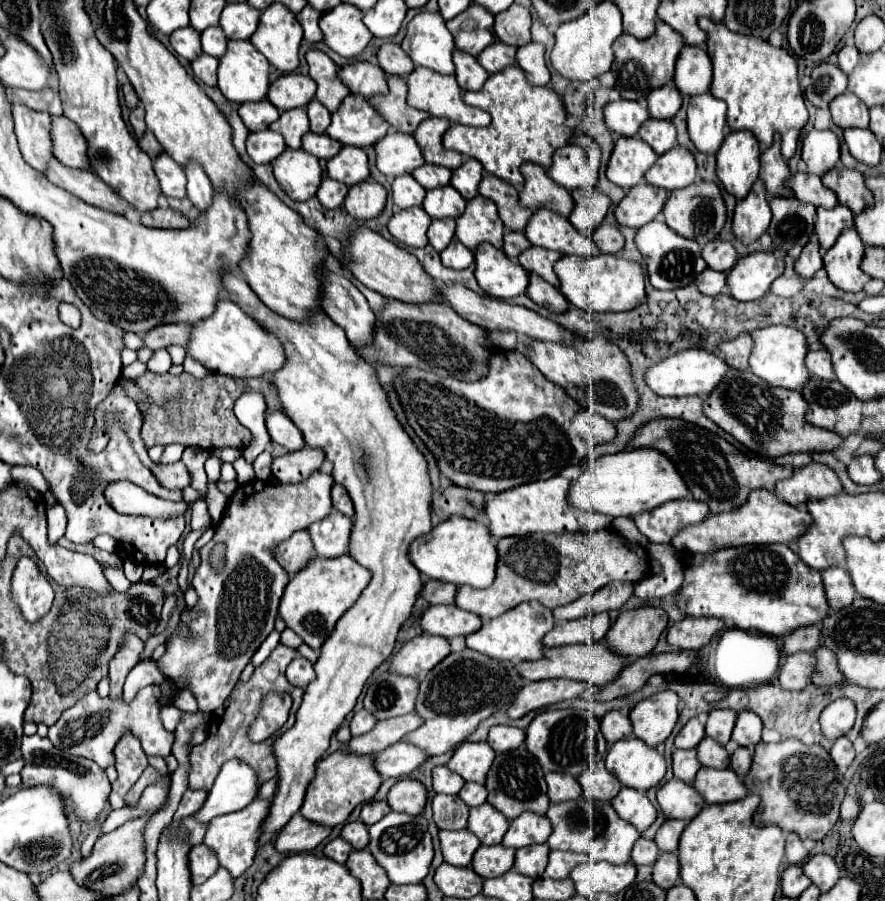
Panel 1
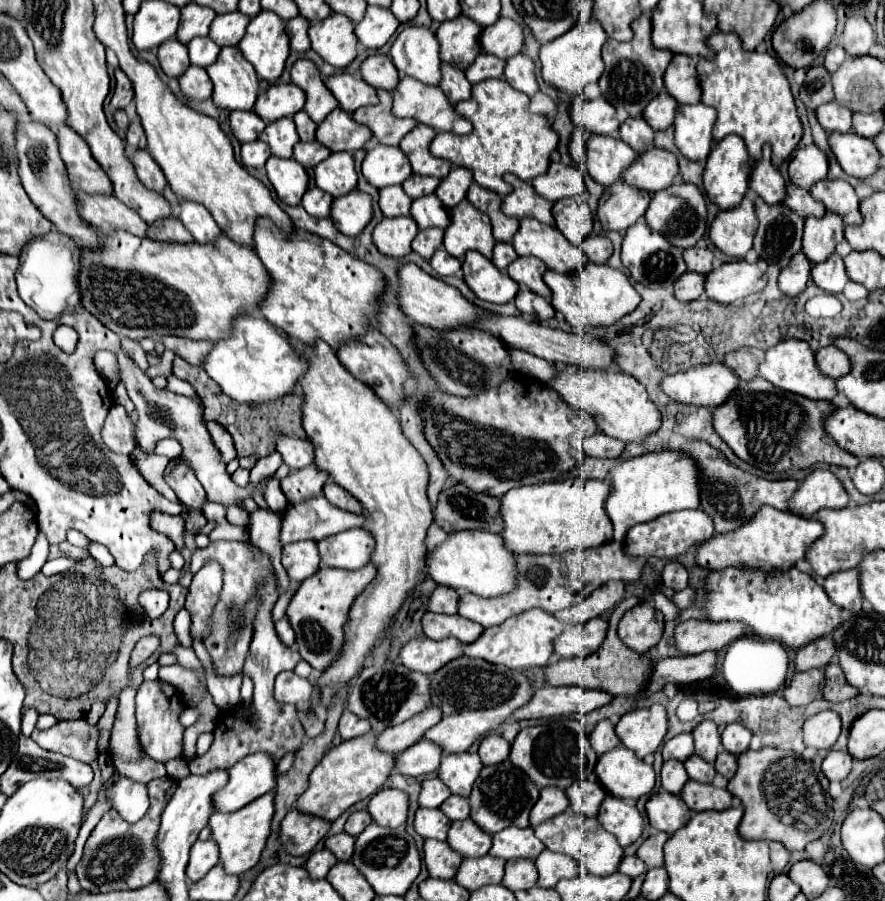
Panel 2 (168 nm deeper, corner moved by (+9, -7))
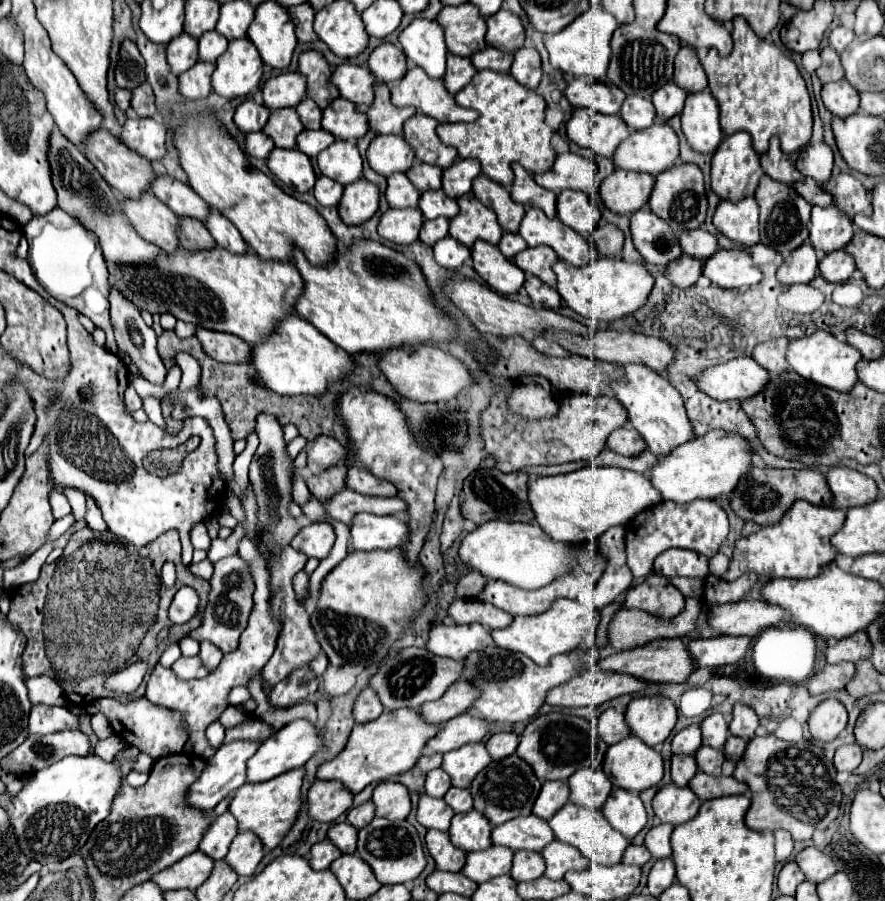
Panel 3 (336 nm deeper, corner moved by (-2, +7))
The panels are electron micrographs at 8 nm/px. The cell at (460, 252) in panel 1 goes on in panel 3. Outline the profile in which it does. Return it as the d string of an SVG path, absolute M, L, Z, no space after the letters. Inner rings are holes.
M449 236L439 240L433 246L433 252L435 252L437 264L445 266L447 270L457 270L471 258L471 252L467 248L463 248L463 244L459 244L457 240L451 240Z

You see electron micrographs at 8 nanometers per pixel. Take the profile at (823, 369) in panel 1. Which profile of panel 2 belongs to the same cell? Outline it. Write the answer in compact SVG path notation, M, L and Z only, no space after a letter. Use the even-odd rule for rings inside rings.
M836 346L820 348L816 352L816 364L818 364L820 374L824 374L828 378L840 378L840 376L848 374L848 370L850 370L848 356L842 350L838 350Z

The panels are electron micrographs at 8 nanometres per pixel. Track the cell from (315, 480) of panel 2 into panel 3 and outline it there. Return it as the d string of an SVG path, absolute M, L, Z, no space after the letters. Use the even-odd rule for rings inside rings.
M339 464L335 468L327 468L319 476L307 478L307 486L311 494L323 504L325 500L331 500L337 492L345 490L345 478L347 478L347 466Z

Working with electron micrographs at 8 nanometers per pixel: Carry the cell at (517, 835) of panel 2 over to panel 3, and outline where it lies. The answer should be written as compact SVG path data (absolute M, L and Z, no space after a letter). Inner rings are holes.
M529 814L495 826L491 840L495 846L507 846L511 850L541 852L549 842L555 840L555 836L543 818Z

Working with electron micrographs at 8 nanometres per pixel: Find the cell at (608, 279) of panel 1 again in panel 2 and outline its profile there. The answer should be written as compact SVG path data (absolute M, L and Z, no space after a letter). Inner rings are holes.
M588 262L582 270L576 270L574 274L560 274L556 270L548 270L544 274L544 282L552 290L554 310L564 314L564 318L576 330L582 330L586 326L610 326L622 316L634 312L640 304L640 296L630 284L628 276L620 270L610 268L608 264Z

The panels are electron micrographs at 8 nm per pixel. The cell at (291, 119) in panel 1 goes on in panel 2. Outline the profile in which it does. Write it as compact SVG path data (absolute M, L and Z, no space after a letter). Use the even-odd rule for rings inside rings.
M280 118L276 122L270 122L258 138L264 140L270 146L272 154L278 158L292 158L292 148L300 140L292 118Z

